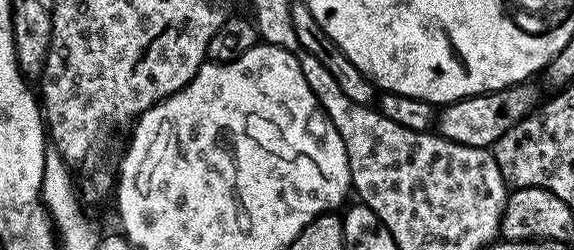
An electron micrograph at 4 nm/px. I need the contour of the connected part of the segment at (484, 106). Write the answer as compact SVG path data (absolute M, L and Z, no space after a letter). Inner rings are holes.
M532 83L507 85L492 93L480 93L477 97L464 97L460 101L450 101L438 113L438 132L441 137L466 147L491 149L510 127L514 127L537 108L540 93Z

